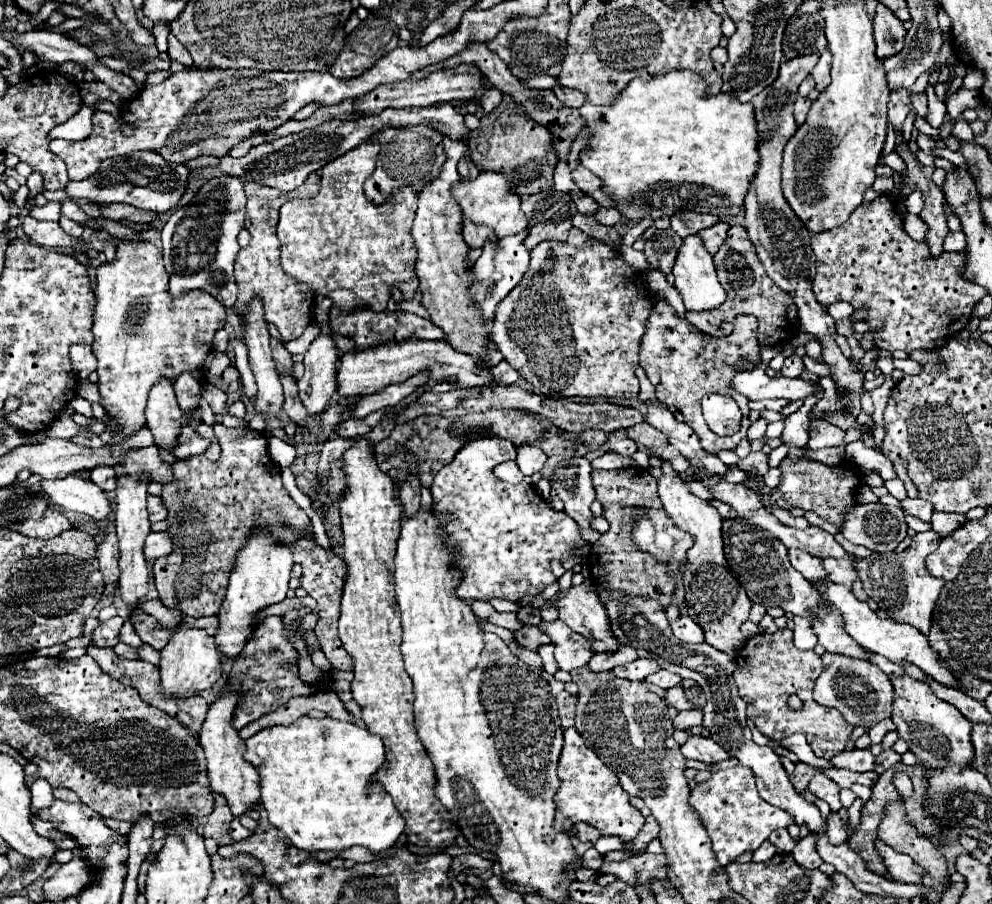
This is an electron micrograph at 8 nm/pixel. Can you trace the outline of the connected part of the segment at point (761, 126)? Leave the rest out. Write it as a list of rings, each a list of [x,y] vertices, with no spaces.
[[[811,54],[811,56],[799,56],[795,60],[783,62],[777,80],[751,100],[751,104],[755,108],[755,122],[757,122],[757,132],[759,132],[759,148],[757,148],[759,164],[757,164],[757,172],[755,172],[753,180],[749,184],[749,192],[745,194],[743,228],[747,230],[747,236],[751,238],[767,276],[781,290],[791,292],[791,296],[795,296],[801,328],[805,332],[821,338],[823,360],[829,364],[835,384],[839,388],[843,388],[845,392],[849,392],[849,390],[863,392],[861,370],[857,370],[837,348],[835,320],[823,310],[823,306],[815,300],[815,296],[811,292],[811,282],[815,276],[815,254],[811,250],[811,232],[805,228],[803,222],[799,222],[799,216],[795,216],[795,212],[791,212],[791,206],[787,204],[787,200],[781,192],[783,148],[785,148],[785,142],[797,130],[797,122],[793,118],[793,102],[797,98],[797,86],[803,82],[803,78],[809,76],[813,66],[817,64],[817,58],[819,58],[819,54]]]

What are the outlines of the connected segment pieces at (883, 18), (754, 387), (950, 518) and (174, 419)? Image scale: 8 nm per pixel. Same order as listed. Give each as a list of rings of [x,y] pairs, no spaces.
[[[883,4],[877,6],[875,18],[873,18],[873,30],[875,30],[875,44],[877,44],[877,58],[883,60],[885,56],[893,56],[903,48],[903,38],[905,38],[905,28],[903,24],[883,8]]]
[[[782,346],[762,347],[761,364],[755,370],[737,372],[731,380],[731,388],[745,396],[747,400],[767,400],[767,398],[785,398],[785,400],[799,400],[815,392],[813,384],[803,378],[769,378],[765,374],[767,364],[781,353]]]
[[[933,512],[931,518],[931,528],[935,532],[939,532],[939,536],[949,536],[953,530],[961,528],[967,522],[967,518],[963,514],[943,514],[943,512]]]
[[[161,378],[149,390],[145,418],[147,428],[153,432],[155,446],[169,450],[177,442],[179,430],[183,426],[183,412],[177,404],[171,380]]]

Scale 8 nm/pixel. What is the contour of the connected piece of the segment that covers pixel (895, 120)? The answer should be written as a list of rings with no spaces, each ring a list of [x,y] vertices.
[[[893,92],[889,100],[889,122],[901,130],[907,114],[911,112],[911,102],[909,102],[909,92]]]

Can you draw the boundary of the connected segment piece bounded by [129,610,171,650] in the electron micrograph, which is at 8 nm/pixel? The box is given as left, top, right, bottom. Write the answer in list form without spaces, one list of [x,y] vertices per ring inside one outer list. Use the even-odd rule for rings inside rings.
[[[137,610],[137,614],[129,614],[129,622],[133,624],[135,632],[139,634],[139,638],[147,644],[151,644],[153,648],[161,650],[163,644],[167,644],[169,636],[171,636],[171,630],[163,630],[157,620],[149,614],[145,614],[143,610]]]

